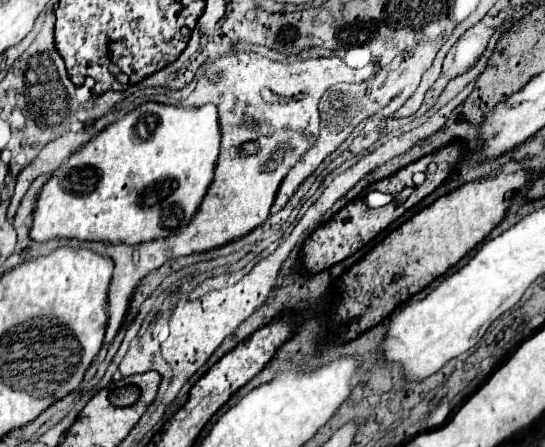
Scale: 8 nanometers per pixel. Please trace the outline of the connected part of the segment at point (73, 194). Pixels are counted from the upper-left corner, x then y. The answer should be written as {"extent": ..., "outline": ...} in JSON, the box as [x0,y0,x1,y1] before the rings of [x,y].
{"extent":[30,102,220,244],"outline":[[[148,102],[138,106],[122,120],[104,128],[52,174],[38,196],[30,238],[36,242],[48,242],[52,238],[76,238],[98,240],[106,244],[142,244],[180,234],[180,230],[200,208],[212,184],[220,152],[220,136],[218,110],[214,104],[182,108]]]}

